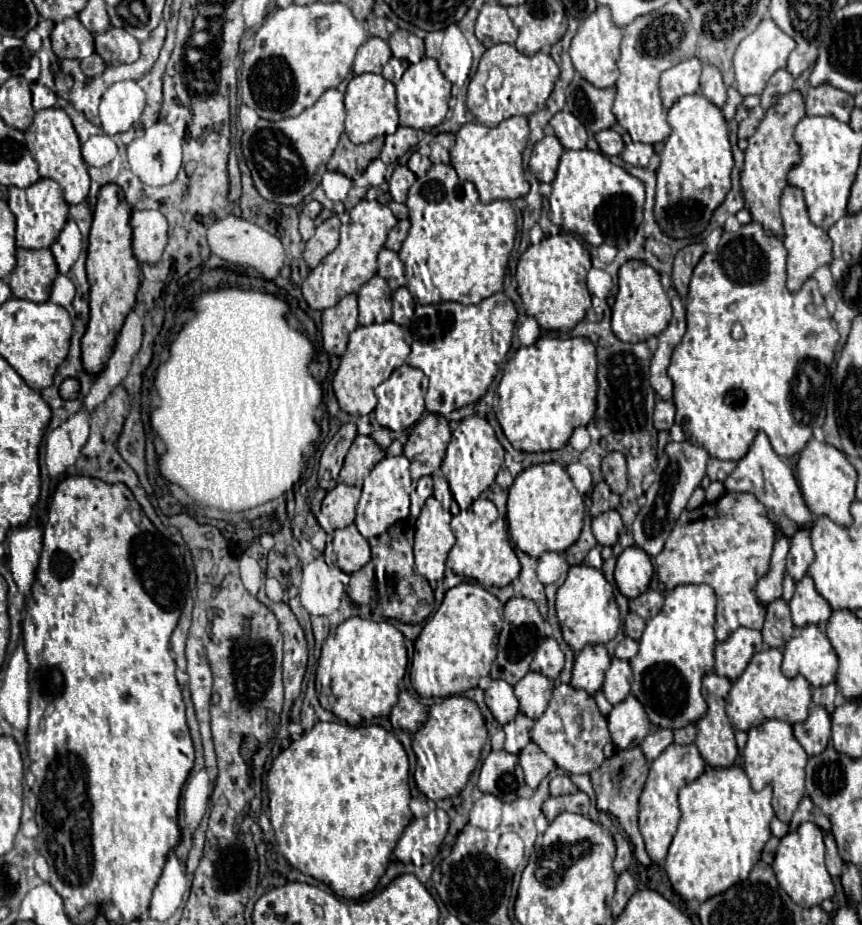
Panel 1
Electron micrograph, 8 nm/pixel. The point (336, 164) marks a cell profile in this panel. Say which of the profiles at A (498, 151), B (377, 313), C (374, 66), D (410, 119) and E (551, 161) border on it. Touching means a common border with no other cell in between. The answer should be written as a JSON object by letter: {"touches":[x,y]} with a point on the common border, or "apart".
{"A":"apart","B":"apart","C":"apart","D":"apart","E":"apart"}

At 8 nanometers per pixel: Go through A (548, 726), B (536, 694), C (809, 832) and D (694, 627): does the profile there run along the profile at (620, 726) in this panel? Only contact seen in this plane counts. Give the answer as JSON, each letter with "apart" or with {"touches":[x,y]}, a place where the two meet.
{"A":{"touches":[608,730]},"B":"apart","C":"apart","D":{"touches":[643,710]}}

